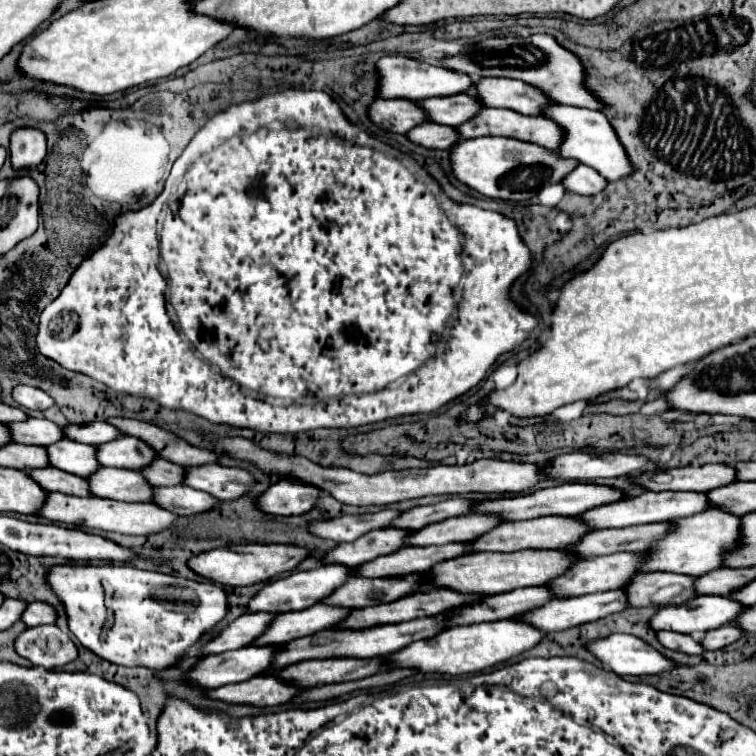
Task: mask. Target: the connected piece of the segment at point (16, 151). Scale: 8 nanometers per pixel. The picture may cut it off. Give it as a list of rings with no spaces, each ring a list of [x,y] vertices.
[[[16,128],[10,138],[10,160],[14,168],[38,166],[46,156],[46,136],[38,128]]]

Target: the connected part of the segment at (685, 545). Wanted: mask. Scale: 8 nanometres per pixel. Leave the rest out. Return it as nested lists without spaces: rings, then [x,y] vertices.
[[[710,508],[706,512],[674,520],[676,530],[670,532],[664,540],[650,546],[650,560],[642,566],[642,572],[678,572],[690,576],[704,576],[716,568],[724,566],[726,554],[738,550],[742,538],[740,516],[728,514],[720,508]]]

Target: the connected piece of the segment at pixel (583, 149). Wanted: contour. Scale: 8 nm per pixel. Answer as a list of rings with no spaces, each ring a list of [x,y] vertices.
[[[550,106],[544,110],[544,116],[558,122],[564,130],[564,142],[560,146],[560,156],[564,158],[576,158],[578,162],[596,168],[604,178],[608,180],[620,180],[632,174],[632,164],[628,158],[628,152],[624,152],[624,146],[620,146],[620,140],[616,138],[616,132],[612,130],[612,124],[608,124],[608,118],[600,110],[588,110],[588,108],[576,108],[576,106]]]

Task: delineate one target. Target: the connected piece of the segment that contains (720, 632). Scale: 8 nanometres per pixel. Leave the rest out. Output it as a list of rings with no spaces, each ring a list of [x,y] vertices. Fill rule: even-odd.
[[[724,624],[716,630],[710,630],[702,638],[702,644],[706,646],[706,650],[718,650],[718,648],[724,648],[724,646],[740,640],[742,636],[744,636],[744,630],[736,630],[736,626],[732,626],[732,624]]]

